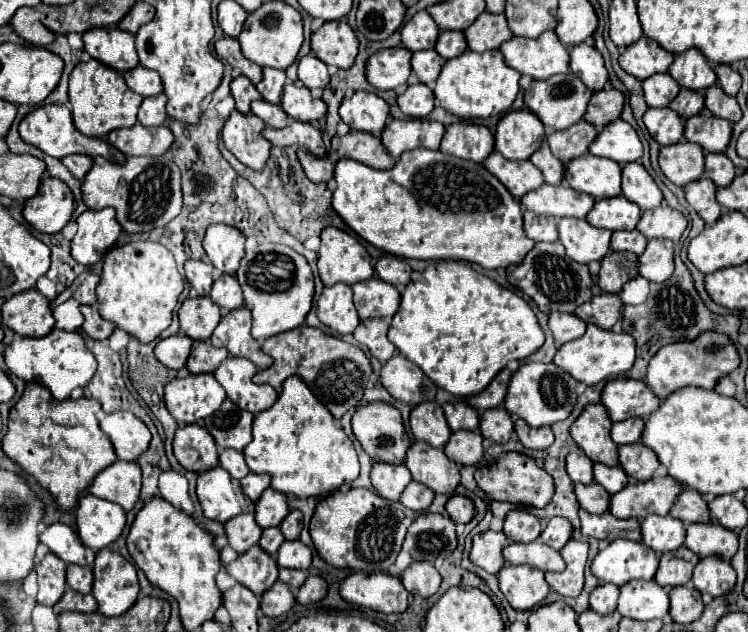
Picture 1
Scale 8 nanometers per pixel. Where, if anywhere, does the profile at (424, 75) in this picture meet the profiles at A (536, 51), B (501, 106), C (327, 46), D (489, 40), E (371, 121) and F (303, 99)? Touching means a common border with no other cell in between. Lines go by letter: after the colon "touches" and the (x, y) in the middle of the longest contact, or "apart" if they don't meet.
A: apart
B: touches (439, 73)
C: apart
D: apart
E: apart
F: apart

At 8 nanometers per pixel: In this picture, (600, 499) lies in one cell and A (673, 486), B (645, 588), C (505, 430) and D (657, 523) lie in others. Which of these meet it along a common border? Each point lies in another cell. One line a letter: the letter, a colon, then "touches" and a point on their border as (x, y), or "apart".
A: touches (609, 502)
B: apart
C: apart
D: apart

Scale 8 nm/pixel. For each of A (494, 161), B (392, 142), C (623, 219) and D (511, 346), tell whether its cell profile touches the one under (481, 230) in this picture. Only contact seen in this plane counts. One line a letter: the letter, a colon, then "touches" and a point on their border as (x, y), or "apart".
A: touches (500, 182)
B: touches (417, 147)
C: apart
D: touches (449, 259)

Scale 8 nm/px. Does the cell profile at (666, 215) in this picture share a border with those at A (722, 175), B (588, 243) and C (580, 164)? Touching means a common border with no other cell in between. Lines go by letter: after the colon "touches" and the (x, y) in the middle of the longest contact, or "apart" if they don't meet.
A: apart
B: apart
C: apart

